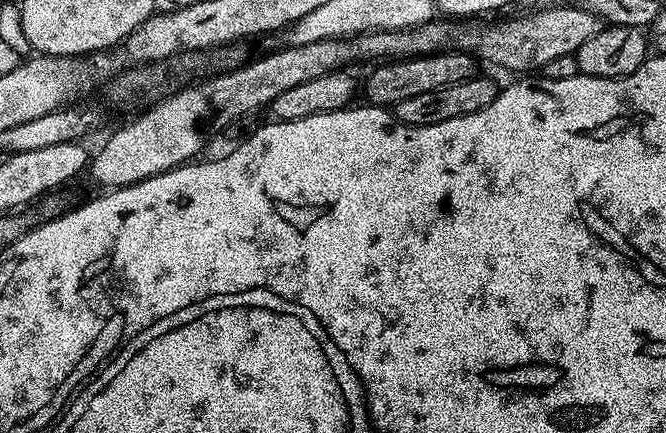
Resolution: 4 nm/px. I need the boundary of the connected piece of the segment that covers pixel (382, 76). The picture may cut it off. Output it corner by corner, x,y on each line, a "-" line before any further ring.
445,50
431,52
428,56
409,56
392,58
380,62
365,80
362,80
362,96
372,106
394,106
406,98
415,98
417,94
426,94
430,90
442,90
442,86
454,86
454,82
466,82
477,75
477,61
463,50

